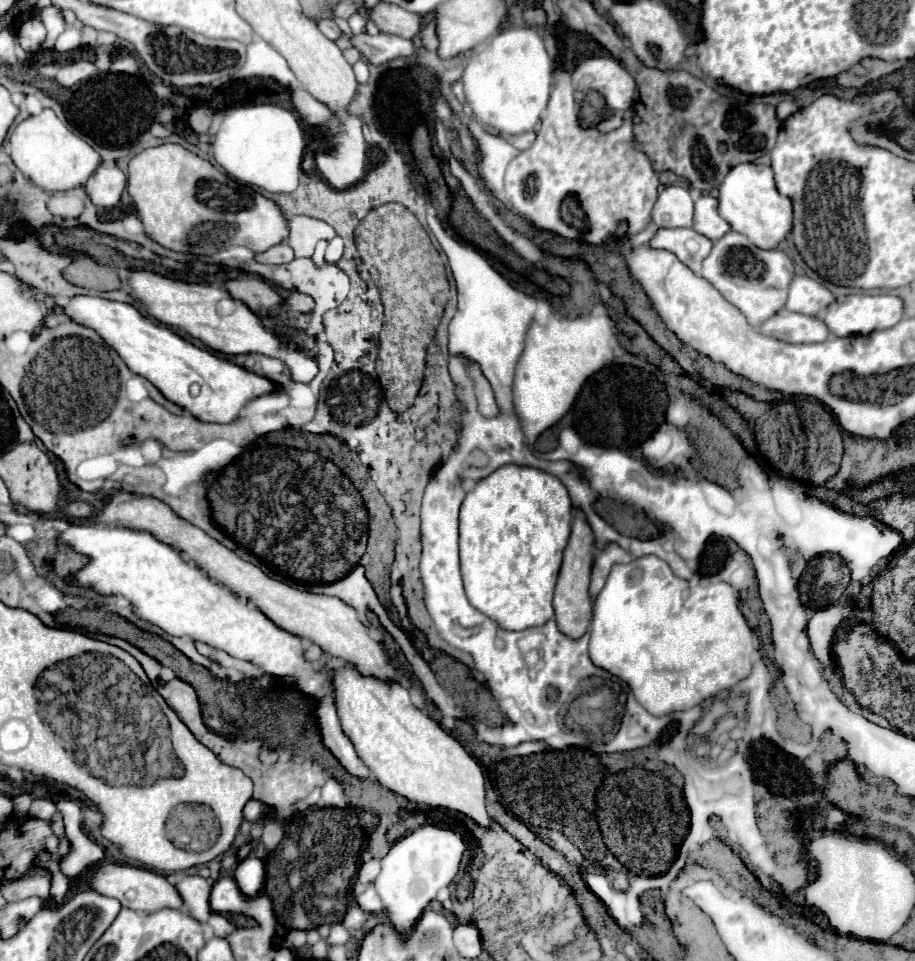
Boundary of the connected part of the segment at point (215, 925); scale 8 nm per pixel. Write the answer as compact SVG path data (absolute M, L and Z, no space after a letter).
M215 912L211 913L208 924L216 936L223 938L235 929L235 926L227 917Z

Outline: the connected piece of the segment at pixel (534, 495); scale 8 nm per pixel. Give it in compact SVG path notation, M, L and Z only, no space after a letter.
M504 465L478 481L459 513L460 567L470 603L506 631L540 627L552 619L552 595L570 525L568 491L550 473Z

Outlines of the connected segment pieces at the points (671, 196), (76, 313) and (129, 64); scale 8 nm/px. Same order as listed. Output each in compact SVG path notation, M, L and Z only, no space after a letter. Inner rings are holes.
M670 185L658 193L652 209L652 221L658 227L692 227L694 199L690 189Z
M74 295L60 309L70 321L84 327L92 327L124 359L130 371L146 377L170 401L182 405L200 421L230 423L238 417L240 409L248 401L260 395L268 395L276 389L272 381L250 373L226 359L220 359L210 351L194 347L164 325L152 323L134 305L108 301L94 295ZM192 385L200 387L200 393L196 397L190 395Z
M131 54L119 56L112 62L110 67L110 71L113 73L126 73L130 75L136 74L136 69L138 69L138 65L136 65L136 61L132 59Z

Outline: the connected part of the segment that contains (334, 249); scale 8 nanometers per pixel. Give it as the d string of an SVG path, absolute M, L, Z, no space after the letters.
M342 237L330 239L330 241L328 241L328 249L326 249L326 261L328 261L328 263L336 263L336 261L342 257L342 251L344 251Z

